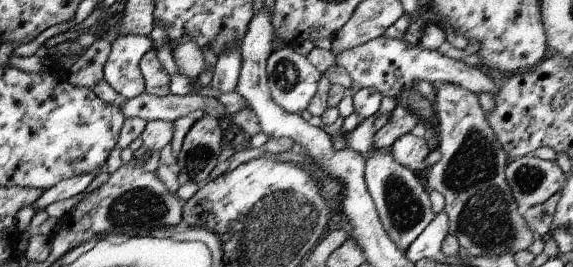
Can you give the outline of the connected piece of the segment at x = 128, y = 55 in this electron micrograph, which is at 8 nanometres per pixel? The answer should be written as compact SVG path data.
M125 35L116 38L103 68L107 84L123 98L132 99L145 93L145 79L139 63L142 56L154 48L150 37Z

